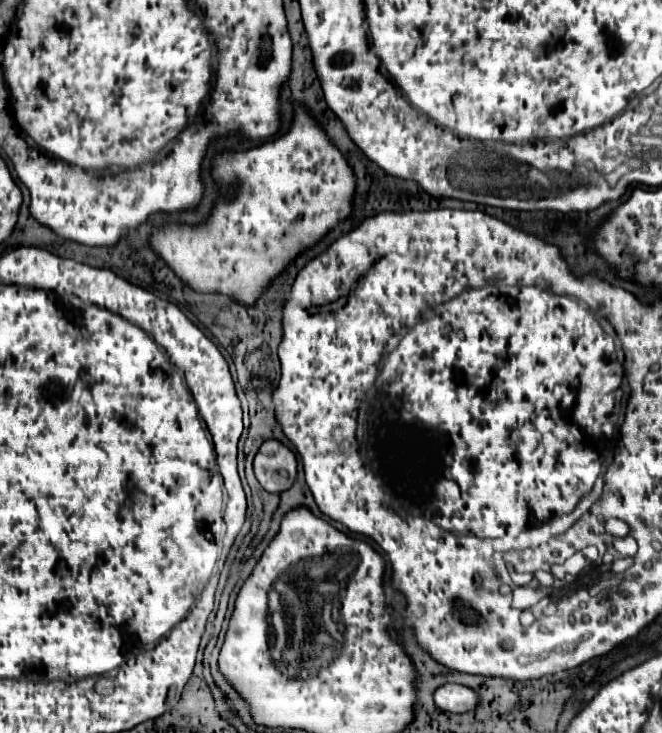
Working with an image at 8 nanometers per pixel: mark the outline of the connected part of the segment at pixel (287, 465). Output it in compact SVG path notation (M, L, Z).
M265 441L253 461L255 479L269 493L287 491L297 475L295 455L279 441Z

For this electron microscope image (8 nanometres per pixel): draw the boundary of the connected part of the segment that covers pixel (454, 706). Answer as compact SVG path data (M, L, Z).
M441 685L435 691L435 707L447 713L467 713L475 709L479 703L479 695L463 685Z

